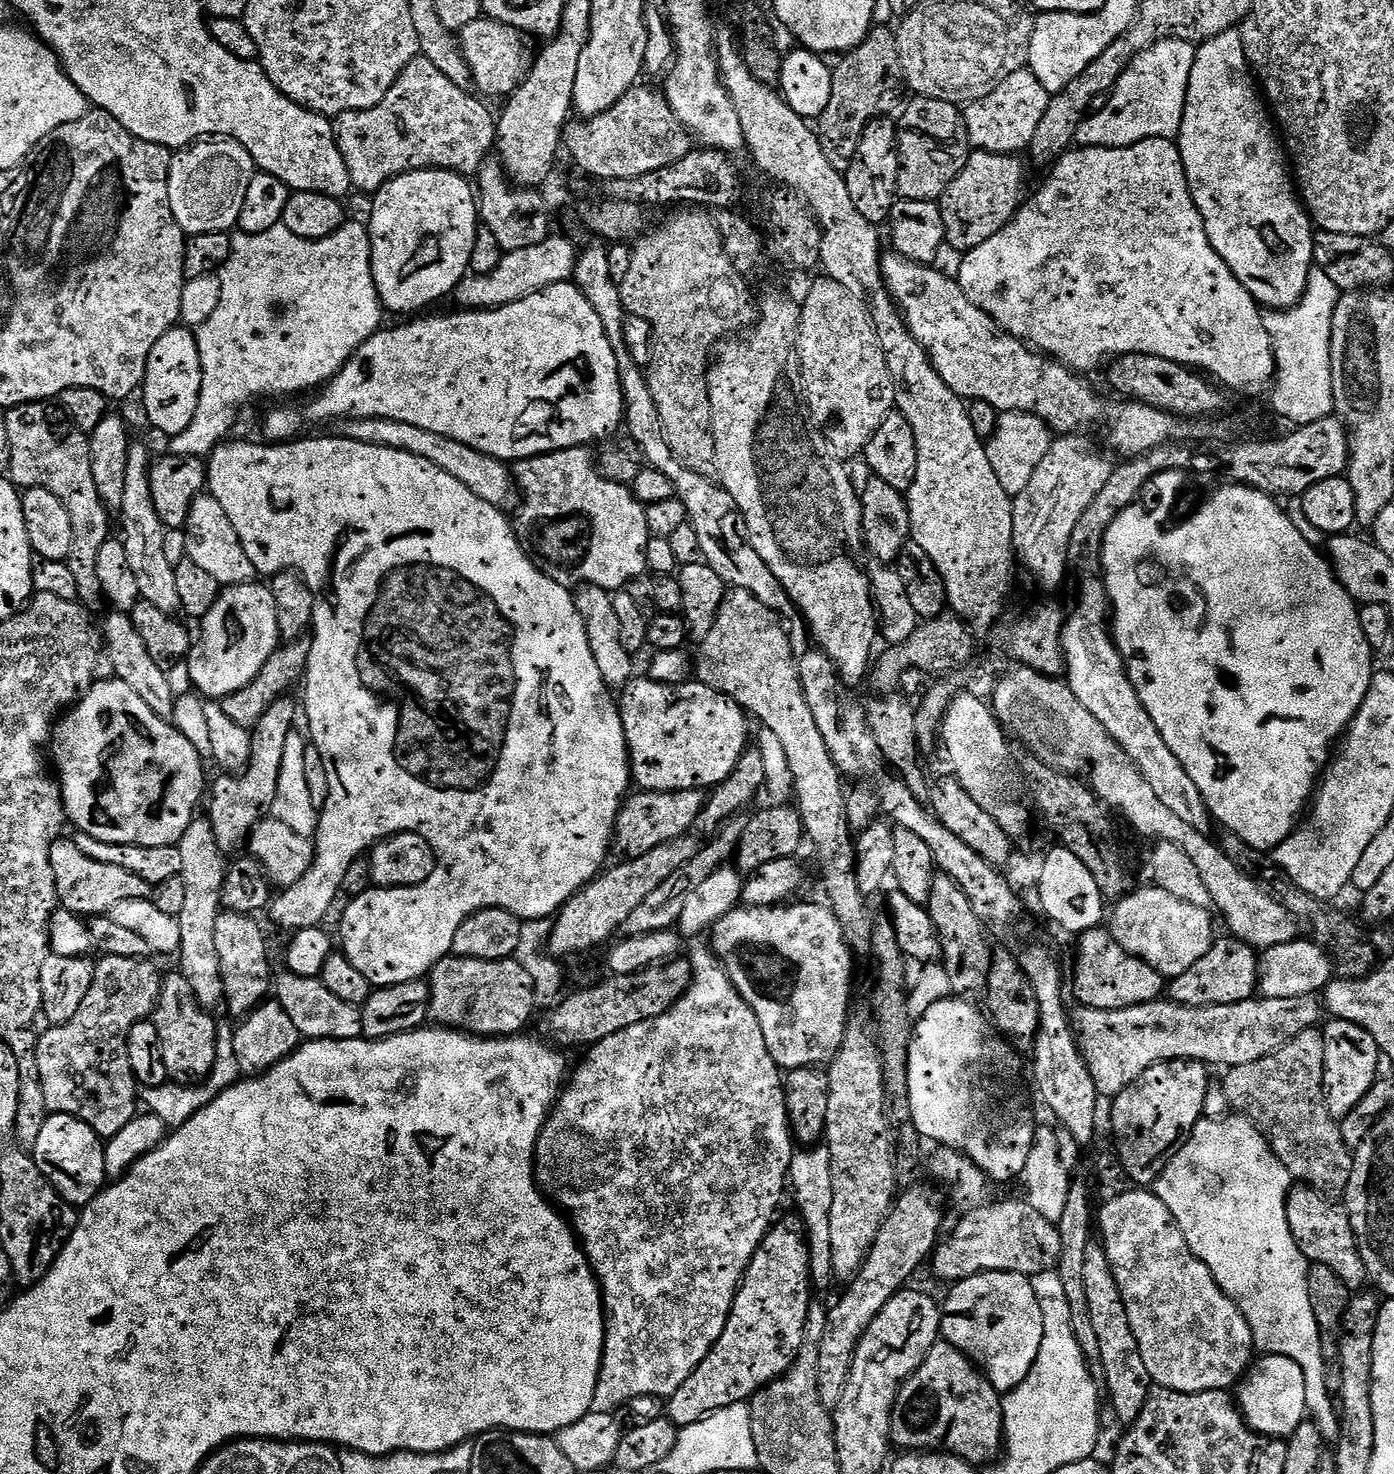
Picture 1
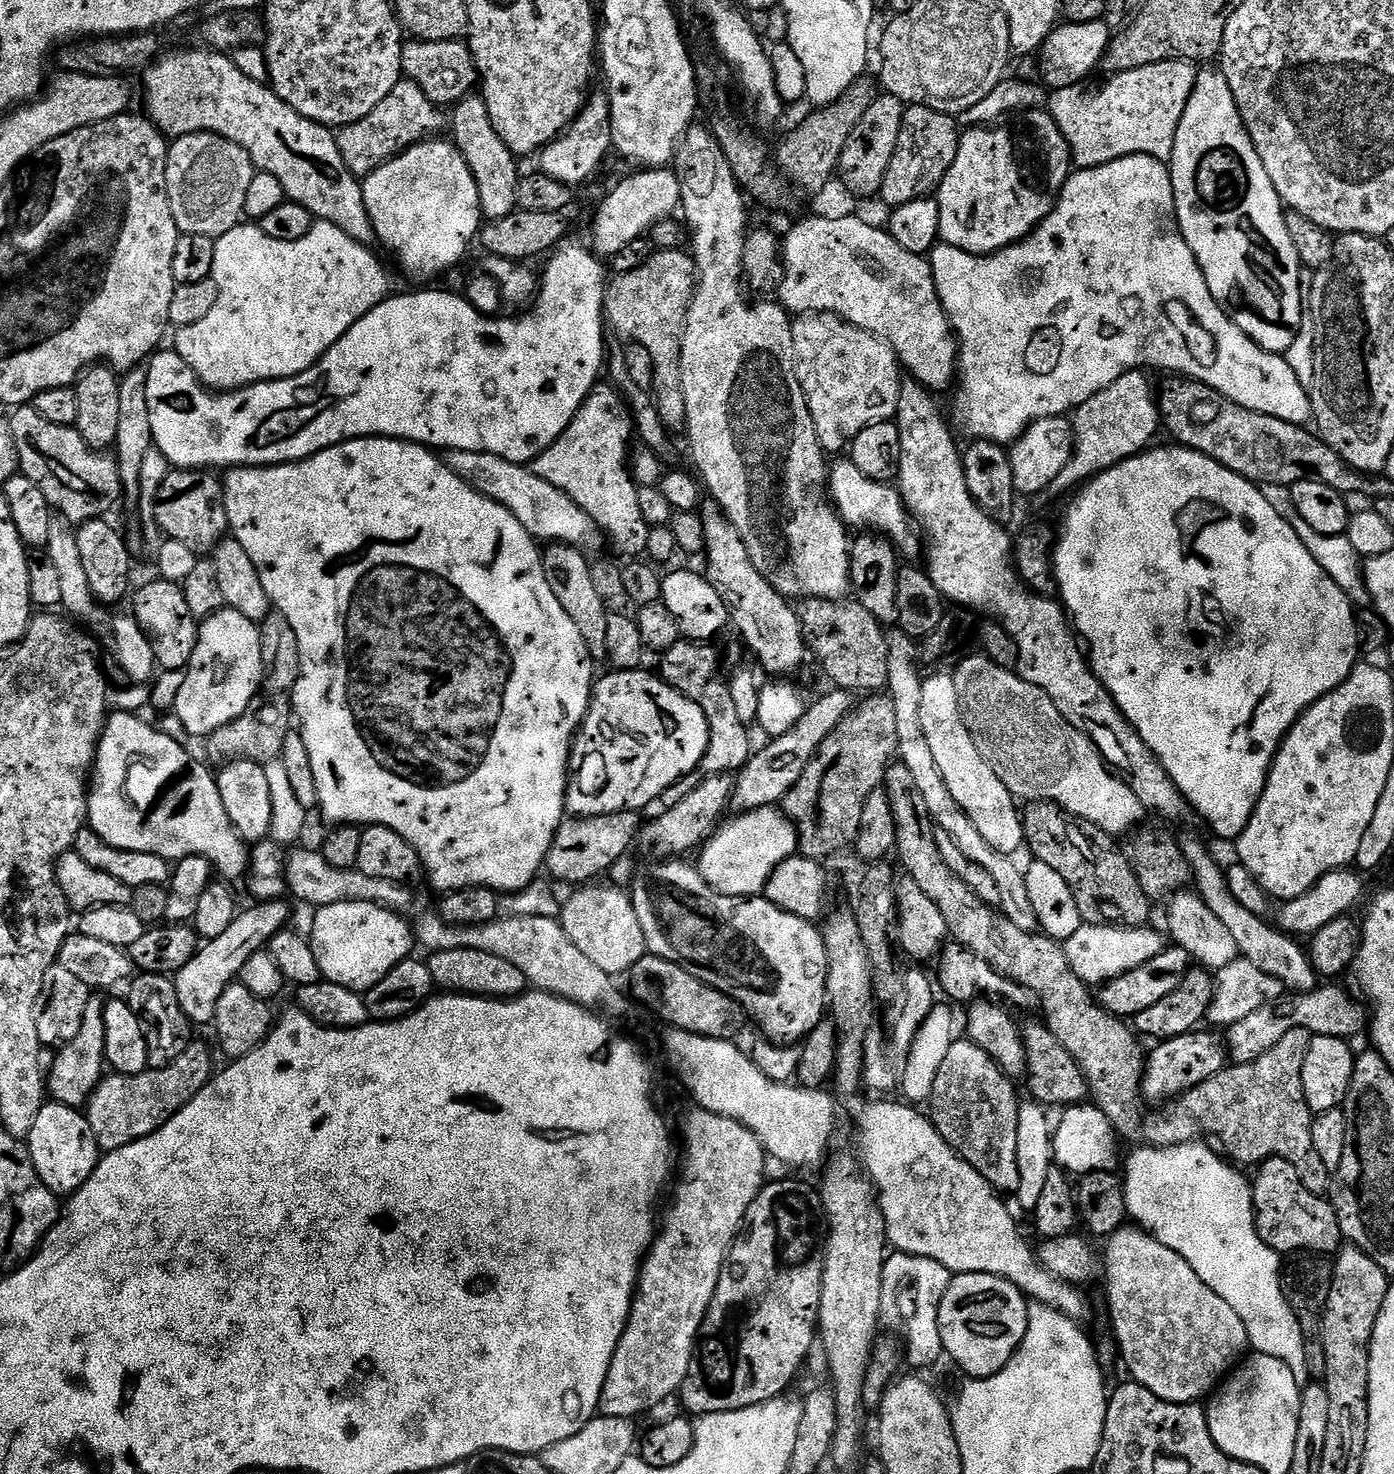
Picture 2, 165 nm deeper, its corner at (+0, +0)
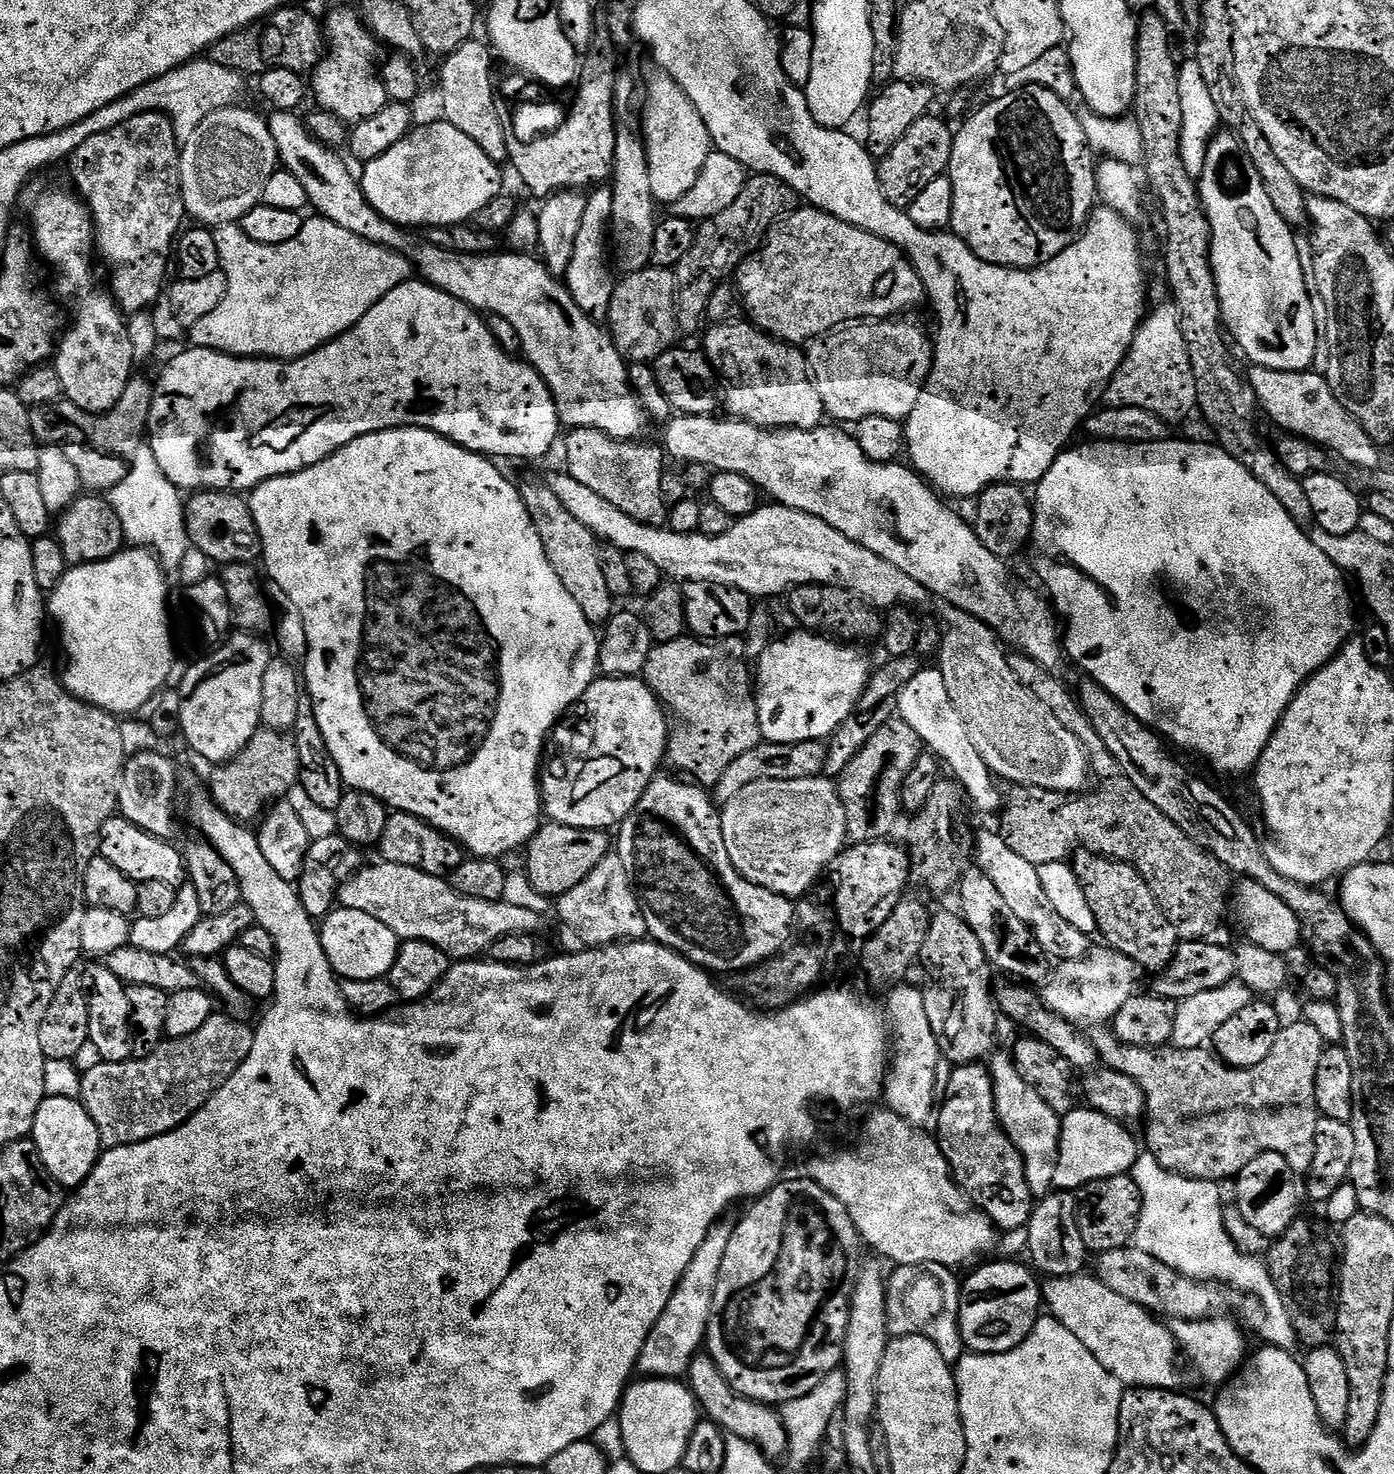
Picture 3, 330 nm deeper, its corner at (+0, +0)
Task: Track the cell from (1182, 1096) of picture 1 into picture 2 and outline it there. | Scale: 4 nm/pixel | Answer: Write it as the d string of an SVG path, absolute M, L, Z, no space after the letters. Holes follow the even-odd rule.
M1193 1030L1182 1034L1178 1038L1170 1038L1155 1045L1156 1049L1151 1049L1150 1057L1146 1062L1146 1073L1143 1081L1143 1093L1145 1097L1152 1096L1172 1096L1171 1098L1179 1098L1185 1092L1191 1091L1192 1088L1204 1084L1208 1079L1214 1078L1218 1073L1223 1071L1229 1063L1230 1056L1226 1051L1226 1044L1223 1039L1220 1040L1212 1032L1204 1032L1205 1030Z

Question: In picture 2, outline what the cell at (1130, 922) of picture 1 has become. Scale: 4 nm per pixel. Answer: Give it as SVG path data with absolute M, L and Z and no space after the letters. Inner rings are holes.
M1085 923L1084 927L1063 941L1064 952L1068 955L1072 969L1089 985L1100 986L1127 972L1133 972L1138 966L1150 962L1150 958L1157 956L1166 947L1165 933L1155 932L1152 926L1095 923Z

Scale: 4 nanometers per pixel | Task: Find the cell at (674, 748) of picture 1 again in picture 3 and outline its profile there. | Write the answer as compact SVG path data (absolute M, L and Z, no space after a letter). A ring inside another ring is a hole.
M604 676L593 680L584 691L584 697L563 721L563 728L564 745L549 764L547 761L540 780L542 808L547 819L571 828L615 829L623 824L634 806L638 806L638 798L642 798L646 786L656 779L661 771L660 763L665 763L670 731L669 713L643 678Z

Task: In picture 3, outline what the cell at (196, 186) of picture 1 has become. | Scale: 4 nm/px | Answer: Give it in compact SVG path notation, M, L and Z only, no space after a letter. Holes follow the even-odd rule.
M244 107L223 108L210 114L210 118L206 118L206 122L194 130L190 142L186 142L180 149L180 193L184 199L184 211L201 225L219 226L239 222L251 208L263 201L266 182L270 182L278 170L280 155L274 134L270 134L268 129L267 119Z

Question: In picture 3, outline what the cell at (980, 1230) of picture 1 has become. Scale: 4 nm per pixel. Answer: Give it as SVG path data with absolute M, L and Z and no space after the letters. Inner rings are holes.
M1135 1246L1106 1250L1099 1253L1095 1260L1094 1275L1097 1280L1110 1286L1110 1290L1116 1291L1117 1294L1122 1294L1122 1298L1129 1302L1134 1302L1157 1317L1167 1318L1169 1321L1211 1318L1228 1310L1224 1308L1232 1304L1233 1293L1225 1290L1219 1283L1191 1280L1189 1276L1175 1272L1170 1266L1158 1262L1158 1258L1146 1254L1146 1250Z

